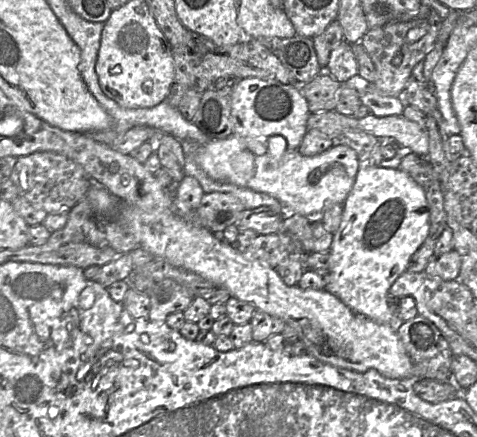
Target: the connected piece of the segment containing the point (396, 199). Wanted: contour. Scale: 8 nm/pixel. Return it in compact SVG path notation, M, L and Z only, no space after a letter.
M360 166L357 173L354 185L344 201L342 220L338 230L333 234L333 241L330 252L330 265L327 274L325 274L325 289L337 296L345 305L355 312L358 312L374 321L391 326L397 330L398 326L403 321L393 315L387 305L387 296L390 287L395 280L403 273L406 272L407 265L412 255L419 249L424 240L426 239L430 229L430 214L425 192L407 173L398 169L382 168L382 167L369 167Z

